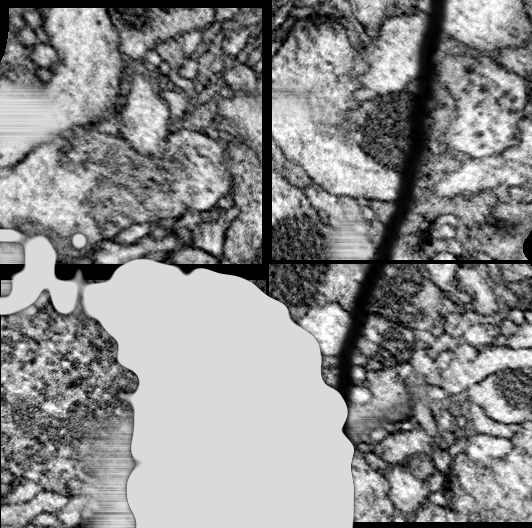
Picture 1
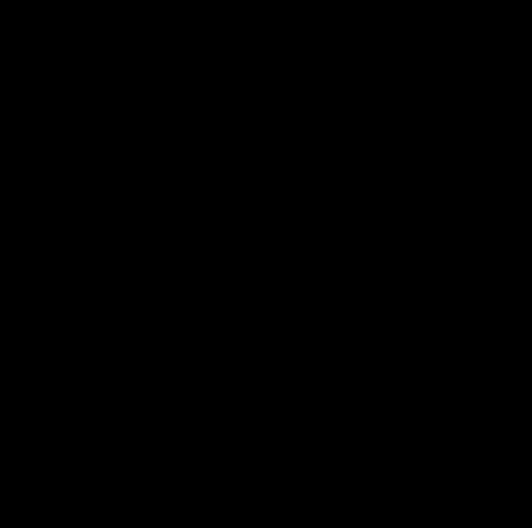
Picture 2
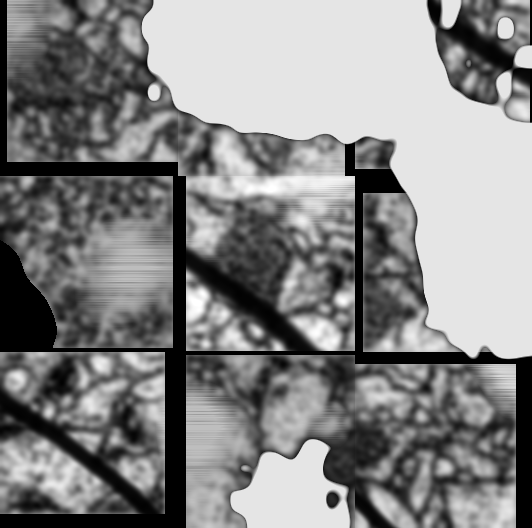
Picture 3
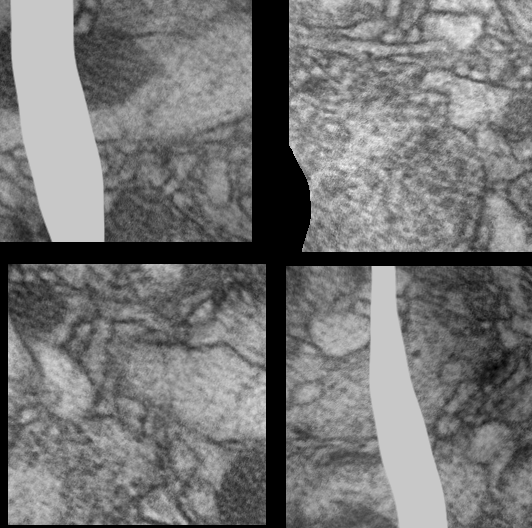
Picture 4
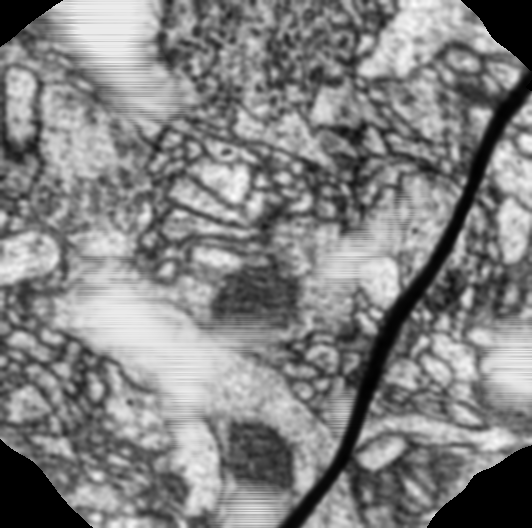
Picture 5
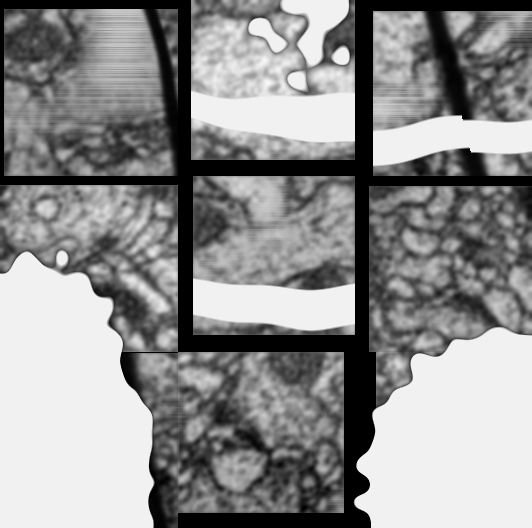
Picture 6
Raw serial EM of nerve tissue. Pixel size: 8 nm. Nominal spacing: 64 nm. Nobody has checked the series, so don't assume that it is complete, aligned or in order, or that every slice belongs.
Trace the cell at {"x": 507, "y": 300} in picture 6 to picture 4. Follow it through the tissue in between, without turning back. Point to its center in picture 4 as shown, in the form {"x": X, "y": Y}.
{"x": 499, "y": 466}

